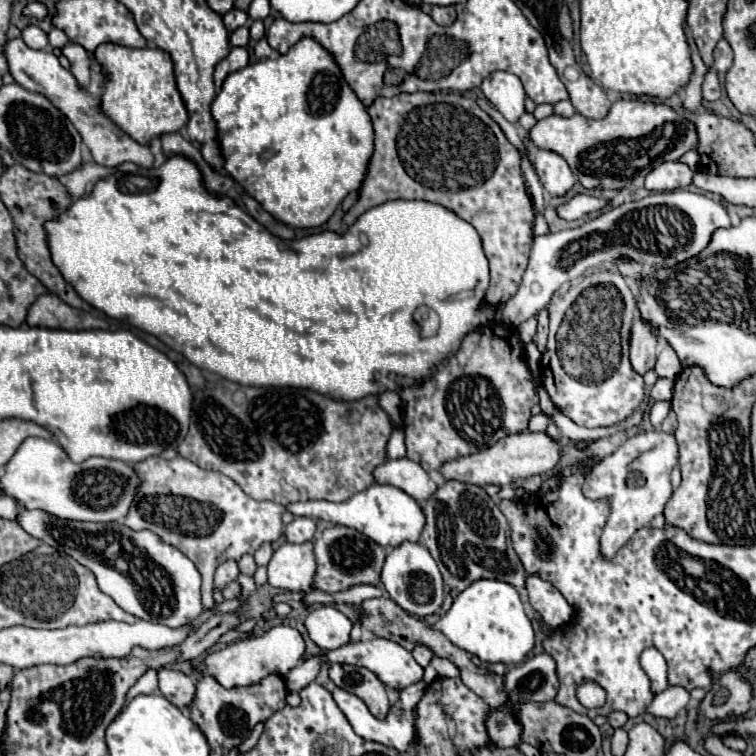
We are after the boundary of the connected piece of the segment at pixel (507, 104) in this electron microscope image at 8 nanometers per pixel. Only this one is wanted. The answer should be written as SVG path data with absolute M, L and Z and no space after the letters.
M492 72L482 80L480 90L508 122L516 122L524 114L526 94L522 82L514 74Z

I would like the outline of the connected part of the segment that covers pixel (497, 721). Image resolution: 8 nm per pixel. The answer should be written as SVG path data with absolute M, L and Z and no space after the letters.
M506 704L504 710L492 710L486 720L486 730L490 736L490 742L498 748L510 748L516 746L522 738L522 728L514 714L510 714L510 704Z

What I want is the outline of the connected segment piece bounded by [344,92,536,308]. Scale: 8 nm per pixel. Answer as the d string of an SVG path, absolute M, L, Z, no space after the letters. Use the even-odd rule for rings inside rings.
M402 92L392 98L376 98L374 104L368 108L368 112L372 116L374 132L376 132L374 154L360 188L360 198L344 216L346 226L350 226L368 208L396 198L404 198L404 200L424 198L428 202L442 204L444 208L456 212L460 218L470 222L478 230L484 242L484 252L490 262L490 274L492 274L490 288L484 298L486 304L496 308L498 304L510 300L510 296L514 296L514 292L518 290L518 284L528 264L528 254L532 246L532 224L536 216L520 168L522 152L518 152L518 148L506 140L500 126L474 100L464 98L460 94L452 94L452 92L404 94ZM464 188L468 188L468 194L458 196L458 190Z

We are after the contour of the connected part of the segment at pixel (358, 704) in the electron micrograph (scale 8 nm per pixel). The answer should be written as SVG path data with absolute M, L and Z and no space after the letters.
M420 680L420 682L416 682L416 684L408 686L408 688L404 688L404 690L398 694L398 702L390 708L390 712L388 712L388 716L386 716L384 720L374 718L374 716L370 714L368 706L366 706L358 696L354 696L354 694L342 690L342 688L334 688L334 690L332 690L332 696L334 696L334 702L336 702L338 708L344 712L344 716L348 718L350 726L354 728L354 732L356 732L358 736L362 736L364 740L380 742L380 744L392 746L392 748L396 748L396 750L400 750L400 752L406 752L406 750L412 746L414 738L416 738L416 730L414 730L416 704L418 704L418 700L422 698L424 688L426 688L426 682L424 682L424 680Z

